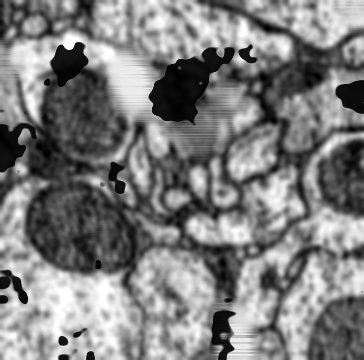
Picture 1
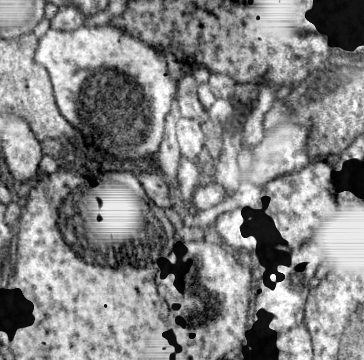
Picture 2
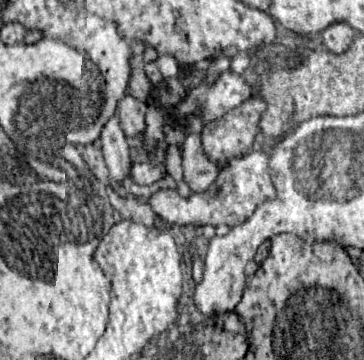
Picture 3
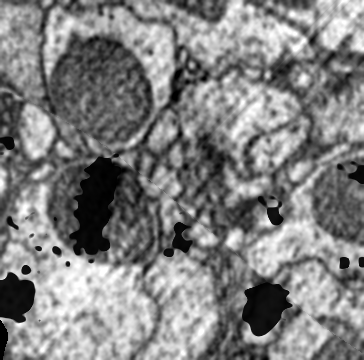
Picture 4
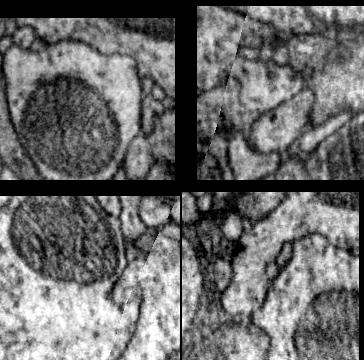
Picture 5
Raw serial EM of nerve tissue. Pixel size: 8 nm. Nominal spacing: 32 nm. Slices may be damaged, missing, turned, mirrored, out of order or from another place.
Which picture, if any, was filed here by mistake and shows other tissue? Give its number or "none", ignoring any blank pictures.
none

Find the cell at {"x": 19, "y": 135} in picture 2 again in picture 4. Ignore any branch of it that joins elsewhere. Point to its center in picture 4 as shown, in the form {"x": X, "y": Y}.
{"x": 37, "y": 132}

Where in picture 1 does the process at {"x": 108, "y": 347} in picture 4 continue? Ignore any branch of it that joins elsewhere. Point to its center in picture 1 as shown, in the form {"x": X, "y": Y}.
{"x": 57, "y": 308}

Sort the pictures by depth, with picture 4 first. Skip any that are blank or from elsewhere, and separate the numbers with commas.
4, 5, 3, 1, 2

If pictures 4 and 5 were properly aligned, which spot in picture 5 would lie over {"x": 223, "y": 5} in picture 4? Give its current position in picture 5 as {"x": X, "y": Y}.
{"x": 203, "y": 17}

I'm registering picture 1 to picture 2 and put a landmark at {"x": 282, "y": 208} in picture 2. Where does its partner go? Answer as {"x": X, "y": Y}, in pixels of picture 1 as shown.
{"x": 252, "y": 208}

